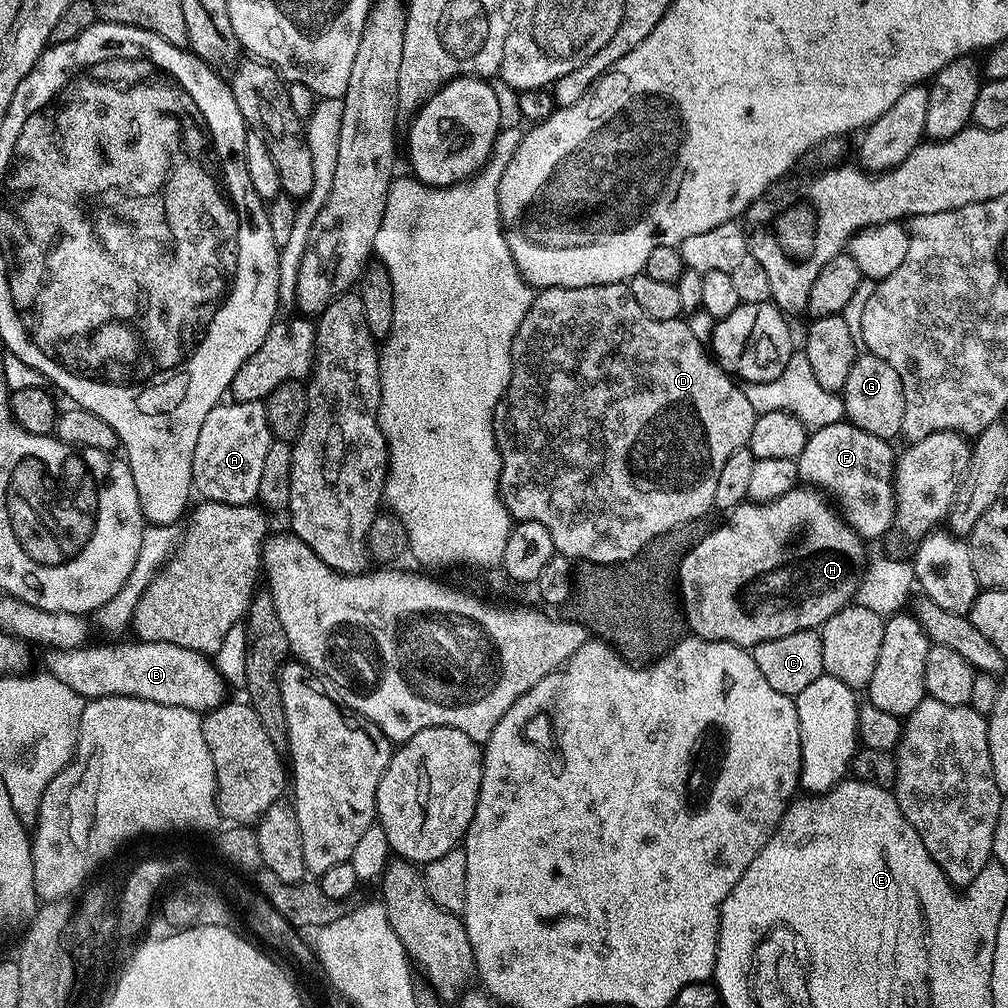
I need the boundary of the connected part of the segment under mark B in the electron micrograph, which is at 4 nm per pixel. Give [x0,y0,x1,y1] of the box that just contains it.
[43,640,225,714]

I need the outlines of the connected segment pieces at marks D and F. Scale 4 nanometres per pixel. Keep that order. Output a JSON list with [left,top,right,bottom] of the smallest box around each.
[[494,283,757,564],[796,422,897,542]]

